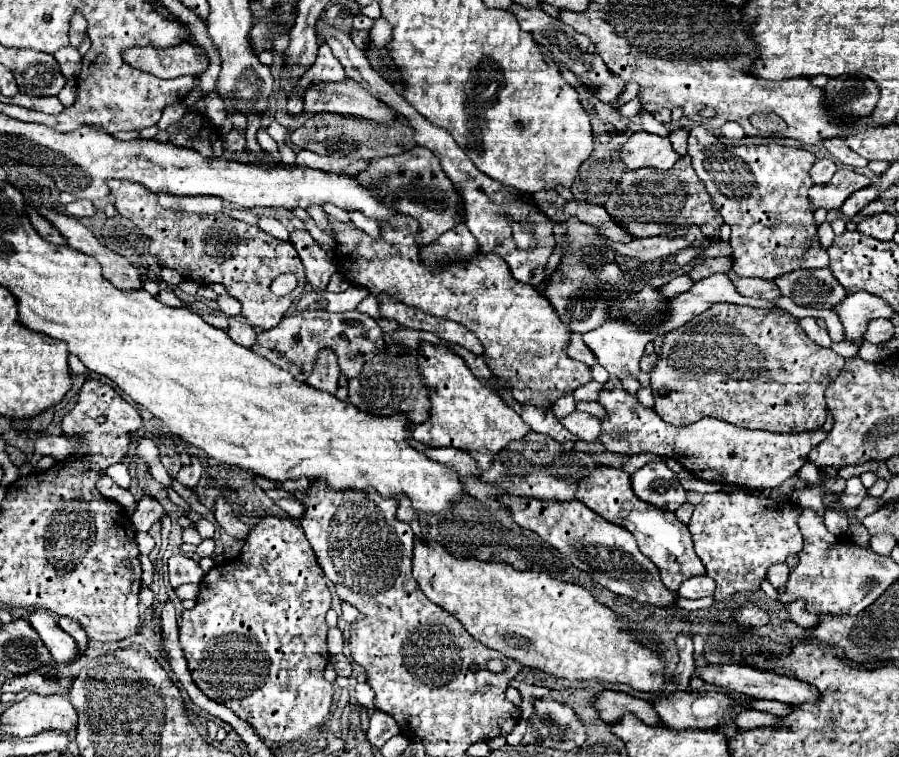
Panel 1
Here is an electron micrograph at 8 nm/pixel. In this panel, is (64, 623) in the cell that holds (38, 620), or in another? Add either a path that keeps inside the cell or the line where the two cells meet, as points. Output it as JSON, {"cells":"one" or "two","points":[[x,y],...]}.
{"cells":"two","points":[[58,623],[58,626],[62,630],[64,630],[66,634],[69,634],[74,639],[75,645],[78,649],[76,658]]}

